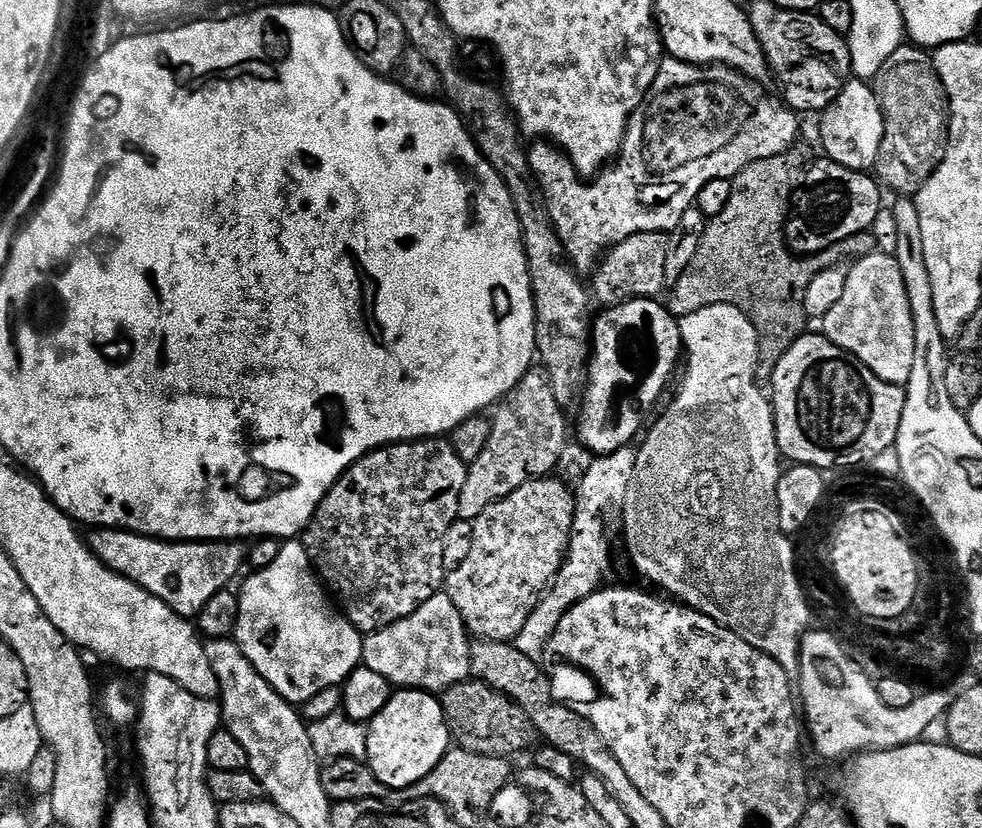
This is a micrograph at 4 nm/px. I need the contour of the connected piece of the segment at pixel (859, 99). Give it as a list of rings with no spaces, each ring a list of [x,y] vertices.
[[[850,78],[838,98],[821,113],[820,119],[820,142],[827,159],[855,172],[868,172],[875,167],[885,122],[877,96],[867,81]]]

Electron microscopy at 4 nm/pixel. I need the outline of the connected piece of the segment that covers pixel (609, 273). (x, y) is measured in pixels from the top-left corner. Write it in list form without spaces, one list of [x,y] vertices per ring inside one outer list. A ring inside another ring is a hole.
[[[643,232],[626,238],[604,253],[590,280],[590,292],[600,306],[625,304],[637,298],[656,298],[665,291],[667,235],[663,232]]]

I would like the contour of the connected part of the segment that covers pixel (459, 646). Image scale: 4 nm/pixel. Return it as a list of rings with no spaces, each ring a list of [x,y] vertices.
[[[447,591],[437,592],[434,598],[427,600],[414,614],[394,622],[383,628],[381,632],[369,632],[364,636],[363,667],[374,670],[374,674],[382,674],[397,689],[419,690],[433,694],[443,694],[447,688],[460,684],[472,676],[470,654],[473,641],[470,633],[464,626],[462,614],[458,614],[458,606],[448,596]]]

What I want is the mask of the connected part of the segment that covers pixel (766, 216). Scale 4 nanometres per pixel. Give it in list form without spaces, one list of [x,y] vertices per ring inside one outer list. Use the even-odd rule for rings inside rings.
[[[793,146],[783,152],[781,156],[762,158],[758,162],[747,164],[737,174],[732,180],[730,202],[726,202],[722,214],[711,217],[705,223],[704,233],[698,242],[698,250],[694,254],[690,266],[686,266],[682,278],[678,278],[678,282],[671,285],[670,291],[667,293],[669,296],[668,300],[666,299],[666,307],[677,318],[686,314],[694,314],[706,306],[718,306],[719,304],[729,304],[742,310],[742,314],[746,314],[746,318],[750,318],[750,322],[758,334],[761,353],[765,357],[772,356],[770,360],[761,359],[756,365],[756,379],[760,382],[771,381],[772,371],[776,369],[776,360],[772,358],[779,358],[799,336],[805,335],[804,295],[810,282],[814,282],[814,278],[818,278],[818,274],[822,274],[822,270],[835,268],[845,262],[861,260],[877,251],[875,238],[871,231],[866,231],[854,234],[850,238],[838,242],[834,247],[827,248],[825,252],[817,252],[814,256],[790,254],[788,242],[784,238],[785,221],[780,220],[779,214],[772,208],[760,208],[756,212],[756,200],[785,199],[784,201],[787,201],[790,196],[788,184],[796,186],[801,183],[810,163],[810,157],[808,157],[807,150],[800,147]]]

